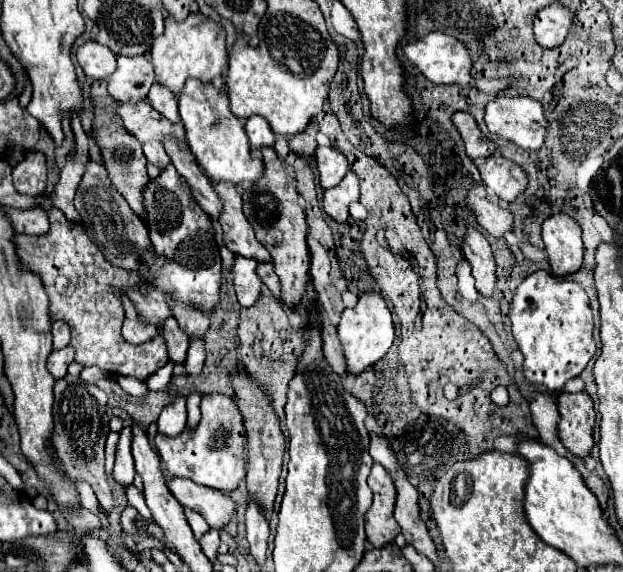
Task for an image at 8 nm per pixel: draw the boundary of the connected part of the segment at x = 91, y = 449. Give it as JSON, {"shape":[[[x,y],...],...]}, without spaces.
{"shape":[[[69,376],[69,382],[57,380],[55,402],[53,402],[53,446],[61,462],[65,464],[65,474],[75,480],[85,480],[95,490],[99,504],[109,512],[113,508],[111,488],[103,470],[103,448],[109,434],[109,414],[107,414],[107,394],[95,384],[87,384]]]}

